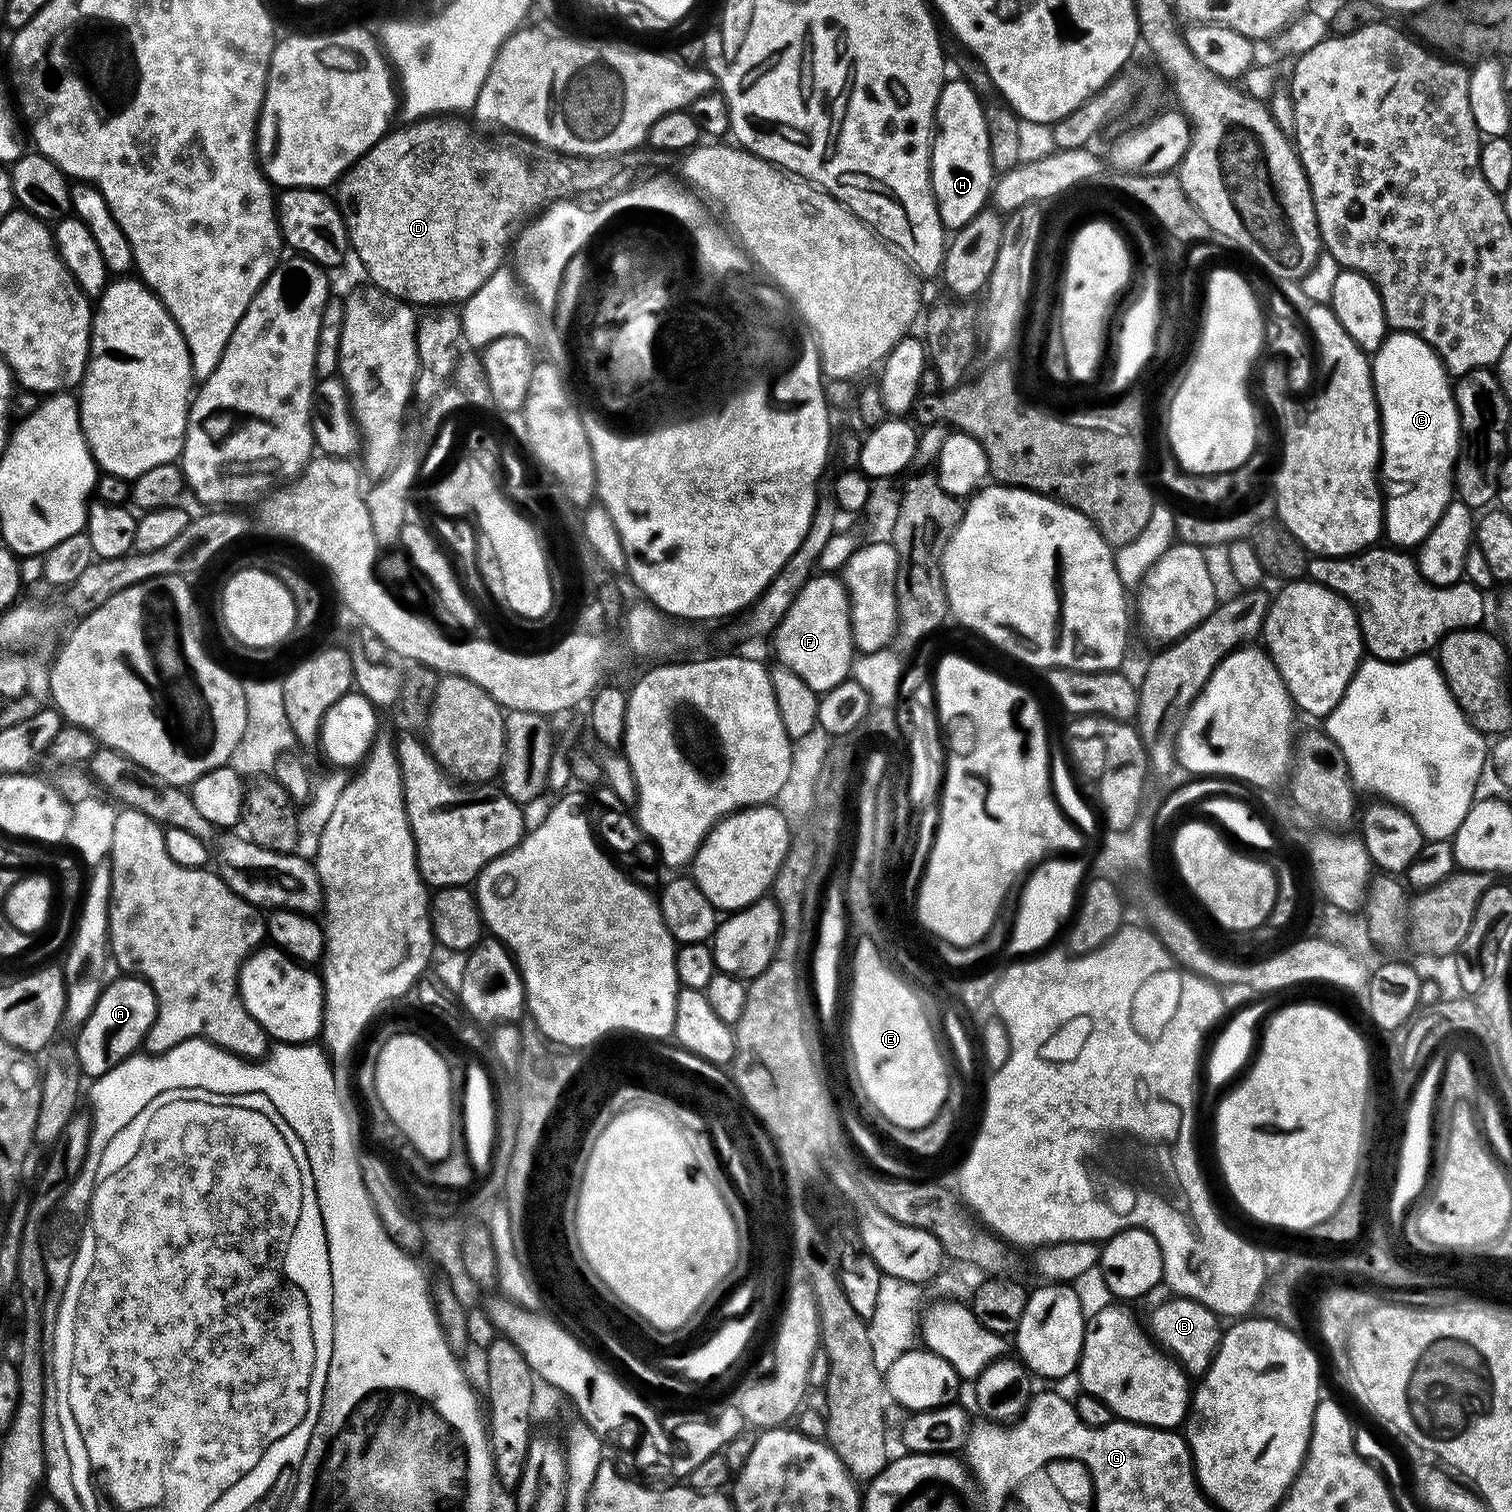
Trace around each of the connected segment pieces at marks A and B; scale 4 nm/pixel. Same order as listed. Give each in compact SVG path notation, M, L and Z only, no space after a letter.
M135 974L120 979L124 980L112 980L104 988L92 1013L77 1031L81 1032L74 1036L79 1071L89 1078L106 1074L135 1053L141 1047L139 1044L143 1042L144 1035L147 1037L156 1023L156 991L151 984Z
M1173 1295L1172 1300L1164 1300L1152 1313L1146 1316L1146 1328L1153 1341L1167 1352L1189 1377L1199 1378L1212 1364L1220 1345L1222 1335L1221 1317L1210 1311L1205 1304L1187 1300L1184 1296Z

